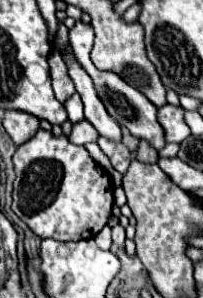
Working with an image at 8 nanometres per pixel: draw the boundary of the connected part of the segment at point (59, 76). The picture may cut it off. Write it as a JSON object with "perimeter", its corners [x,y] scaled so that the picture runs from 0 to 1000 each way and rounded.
{"perimeter":[[[266,164],[246,185],[236,215],[256,295],[271,326],[281,326],[300,346],[320,346],[320,339],[374,309],[374,299],[335,252],[330,221],[305,198],[296,171]]]}

